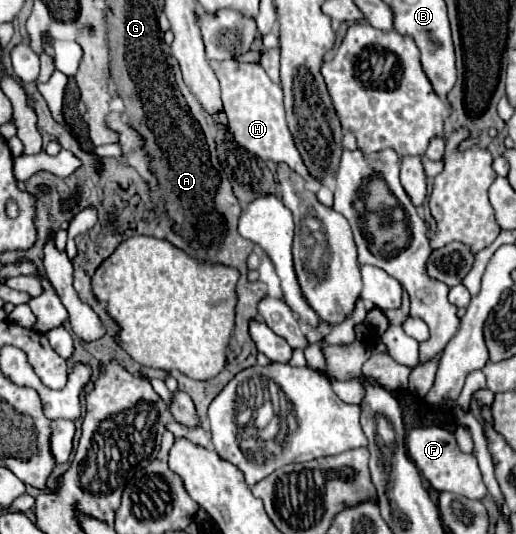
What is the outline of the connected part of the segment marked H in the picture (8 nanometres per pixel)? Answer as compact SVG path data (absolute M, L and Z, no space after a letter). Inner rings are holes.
M235 59L209 61L209 63L221 83L221 99L223 99L223 105L229 117L229 129L235 141L247 151L261 157L263 161L287 163L303 179L311 179L293 145L293 137L285 123L281 85L273 83L259 63L241 63Z

